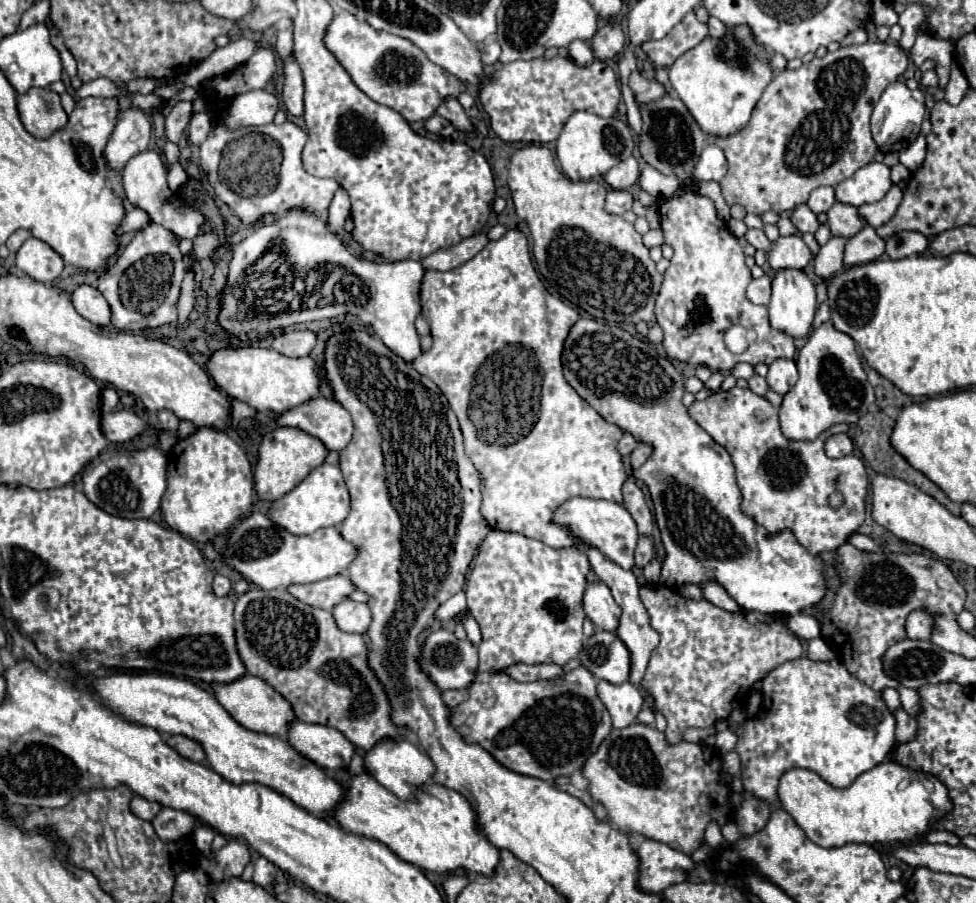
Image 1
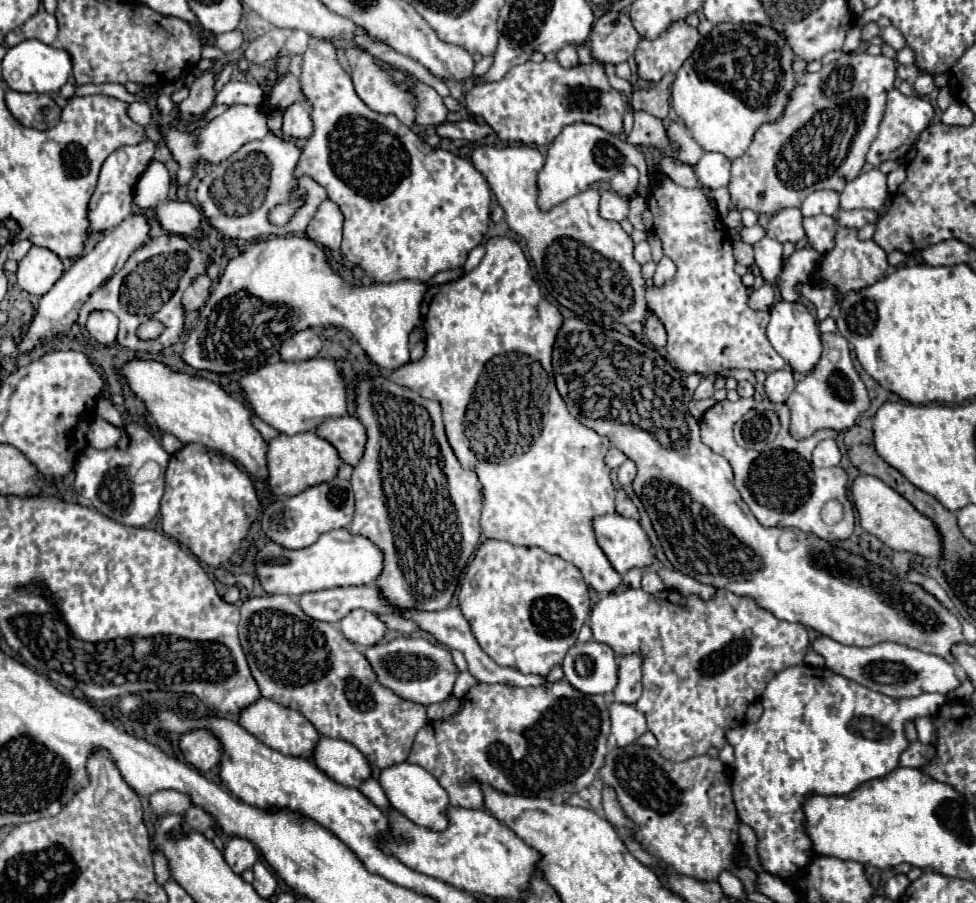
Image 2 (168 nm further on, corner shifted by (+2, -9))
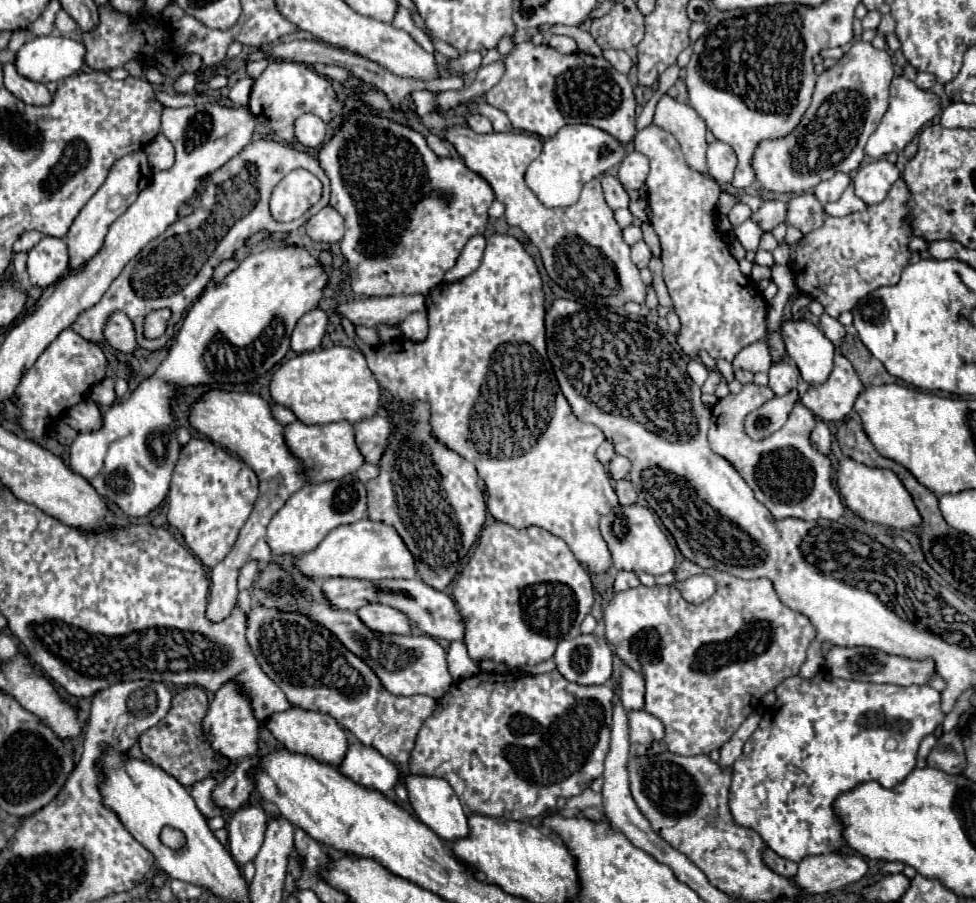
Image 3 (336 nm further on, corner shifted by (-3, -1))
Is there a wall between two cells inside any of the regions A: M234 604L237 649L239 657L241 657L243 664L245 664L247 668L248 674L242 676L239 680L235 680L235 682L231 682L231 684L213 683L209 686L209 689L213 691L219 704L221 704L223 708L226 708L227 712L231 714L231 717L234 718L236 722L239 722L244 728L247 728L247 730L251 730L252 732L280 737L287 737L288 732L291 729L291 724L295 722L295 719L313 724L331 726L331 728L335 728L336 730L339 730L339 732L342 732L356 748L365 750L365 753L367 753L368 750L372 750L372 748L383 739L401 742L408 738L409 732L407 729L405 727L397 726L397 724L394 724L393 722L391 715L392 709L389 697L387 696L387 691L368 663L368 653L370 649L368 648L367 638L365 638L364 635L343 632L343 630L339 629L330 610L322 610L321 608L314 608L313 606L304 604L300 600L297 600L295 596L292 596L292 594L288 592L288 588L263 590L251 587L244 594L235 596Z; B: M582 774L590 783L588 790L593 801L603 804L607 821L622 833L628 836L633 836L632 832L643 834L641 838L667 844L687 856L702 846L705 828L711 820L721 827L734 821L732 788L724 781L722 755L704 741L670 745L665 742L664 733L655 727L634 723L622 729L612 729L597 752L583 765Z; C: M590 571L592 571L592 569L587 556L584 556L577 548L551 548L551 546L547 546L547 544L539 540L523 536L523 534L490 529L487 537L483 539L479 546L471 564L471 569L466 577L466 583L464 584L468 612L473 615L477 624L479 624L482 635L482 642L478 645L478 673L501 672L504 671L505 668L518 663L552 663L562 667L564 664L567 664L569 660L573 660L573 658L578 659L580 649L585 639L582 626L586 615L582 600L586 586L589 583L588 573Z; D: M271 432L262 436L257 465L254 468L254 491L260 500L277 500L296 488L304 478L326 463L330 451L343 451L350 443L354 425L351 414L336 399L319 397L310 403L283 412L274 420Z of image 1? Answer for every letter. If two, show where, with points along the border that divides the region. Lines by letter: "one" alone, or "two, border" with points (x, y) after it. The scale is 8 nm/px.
A: two, border (248, 674), (256, 675), (276, 689), (289, 702), (296, 718)
B: one
C: one
D: two, border (275, 426), (289, 425), (299, 427), (314, 435), (329, 451)

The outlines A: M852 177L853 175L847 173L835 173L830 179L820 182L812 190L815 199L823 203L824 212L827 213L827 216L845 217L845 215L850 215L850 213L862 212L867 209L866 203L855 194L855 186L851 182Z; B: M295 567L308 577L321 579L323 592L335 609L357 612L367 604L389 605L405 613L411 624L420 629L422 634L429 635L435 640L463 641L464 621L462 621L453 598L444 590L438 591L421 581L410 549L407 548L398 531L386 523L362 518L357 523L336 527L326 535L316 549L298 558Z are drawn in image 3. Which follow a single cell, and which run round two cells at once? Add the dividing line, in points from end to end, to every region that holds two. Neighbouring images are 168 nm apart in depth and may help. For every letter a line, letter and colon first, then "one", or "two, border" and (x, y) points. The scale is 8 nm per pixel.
A: two, border (851, 182), (836, 200), (823, 204)
B: two, border (418, 578), (365, 579), (327, 576), (321, 580)

